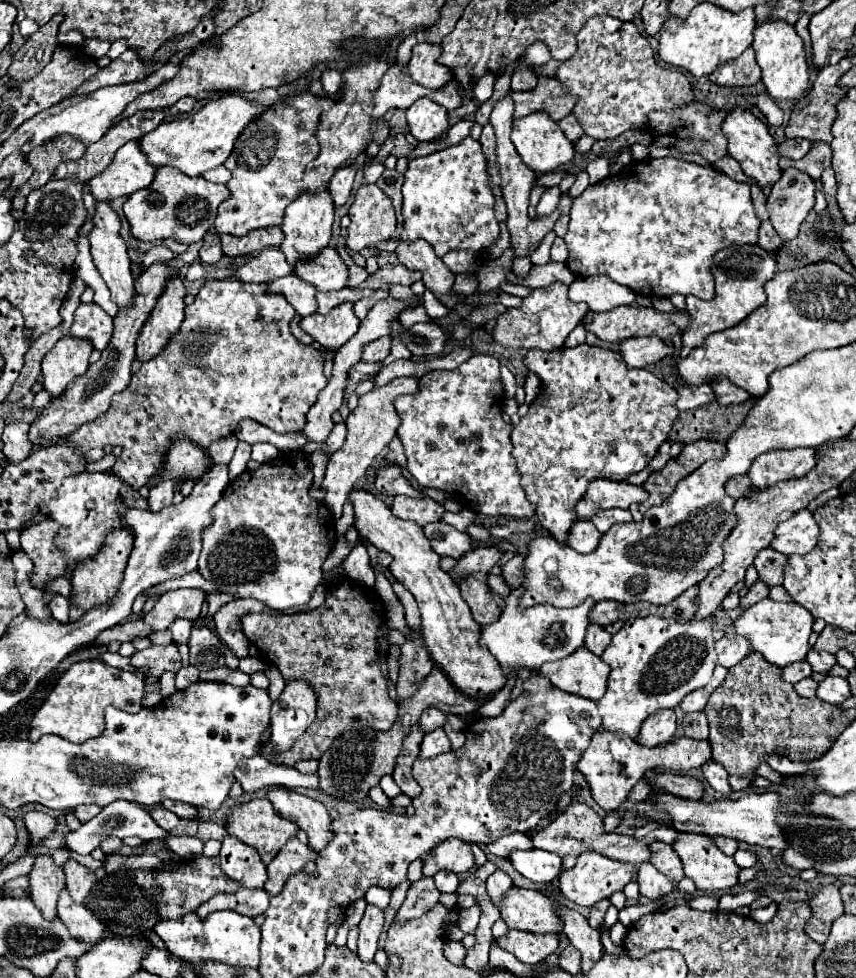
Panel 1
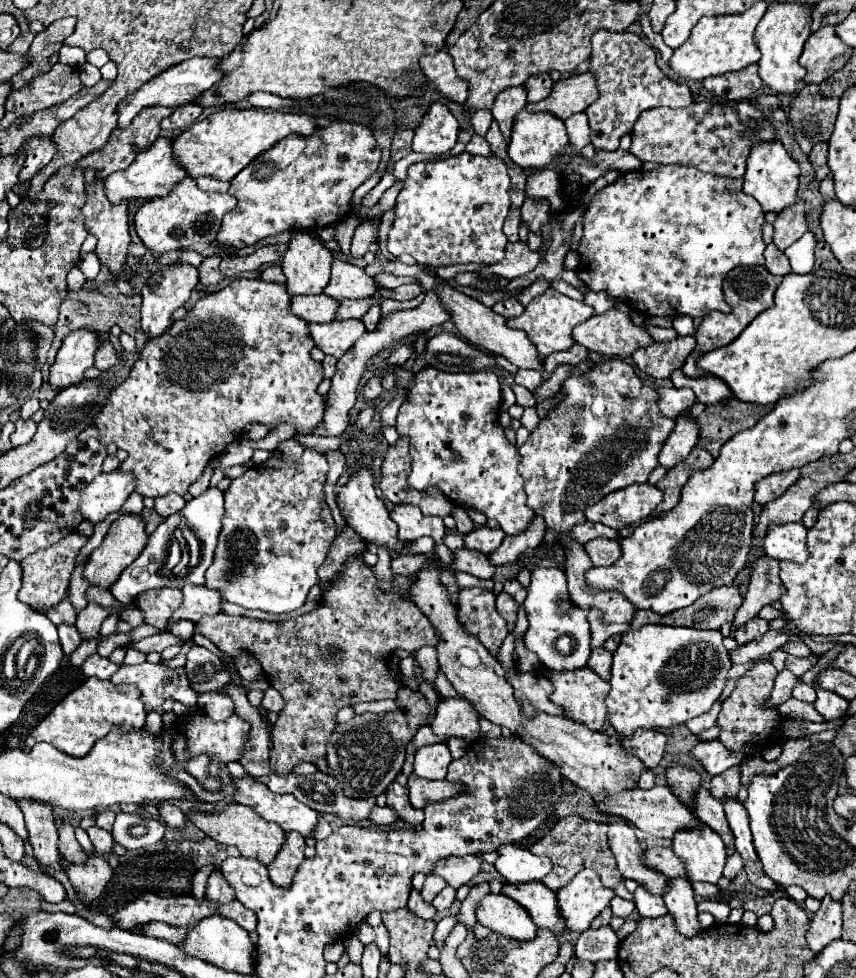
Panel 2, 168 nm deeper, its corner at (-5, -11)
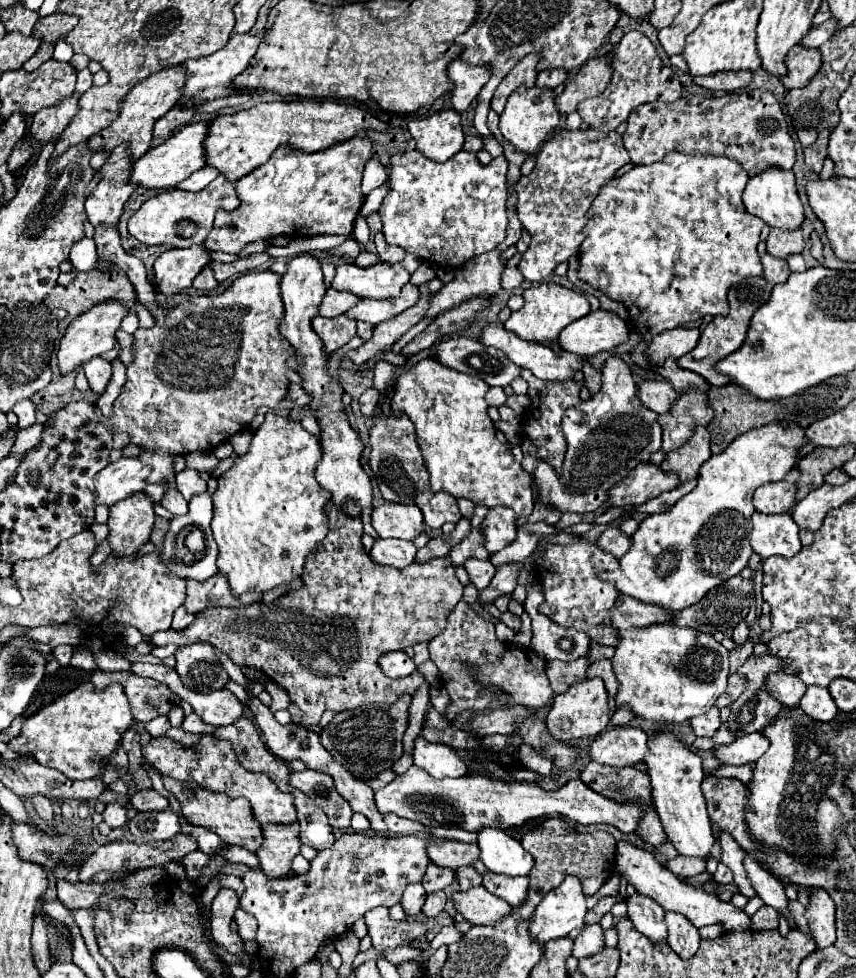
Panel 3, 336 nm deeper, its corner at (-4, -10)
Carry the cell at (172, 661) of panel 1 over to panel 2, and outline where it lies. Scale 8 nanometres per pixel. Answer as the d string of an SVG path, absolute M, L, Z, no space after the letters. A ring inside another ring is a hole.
M138 664L120 666L112 676L114 684L136 684L142 692L142 702L146 710L158 710L166 698L182 702L188 710L196 708L198 694L192 690L184 668L170 668L164 664Z

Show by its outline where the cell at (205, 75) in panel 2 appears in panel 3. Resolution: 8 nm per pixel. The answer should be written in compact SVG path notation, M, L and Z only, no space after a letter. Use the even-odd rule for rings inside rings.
M233 35L229 39L229 43L221 49L221 51L215 51L213 55L209 57L201 57L201 59L189 59L185 61L183 65L187 67L187 81L183 85L183 95L187 97L193 97L193 99L203 99L203 101L209 101L209 99L217 99L217 97L229 97L229 95L241 95L241 93L259 93L259 91L253 91L253 89L237 89L233 87L233 79L247 69L249 61L253 59L257 47L261 43L261 37L253 37L253 35Z

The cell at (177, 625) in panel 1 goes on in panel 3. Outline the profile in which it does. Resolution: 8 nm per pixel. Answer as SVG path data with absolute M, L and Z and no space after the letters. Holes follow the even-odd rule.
M181 605L177 611L175 611L175 617L173 617L173 629L185 629L187 625L191 625L195 619L195 615L187 613L185 607Z

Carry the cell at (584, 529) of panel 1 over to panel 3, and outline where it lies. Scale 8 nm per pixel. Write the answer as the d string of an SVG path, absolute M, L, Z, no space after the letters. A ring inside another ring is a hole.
M607 527L607 529L601 533L597 545L599 545L603 551L609 551L609 553L613 553L613 555L617 555L617 557L623 557L623 555L629 551L629 547L631 547L631 537L625 535L619 527Z

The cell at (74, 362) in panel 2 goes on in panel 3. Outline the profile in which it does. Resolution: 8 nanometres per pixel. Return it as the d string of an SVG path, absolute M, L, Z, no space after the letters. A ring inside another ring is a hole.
M107 299L103 303L97 303L93 305L89 311L81 313L77 319L73 319L67 327L67 333L63 335L61 339L61 345L59 345L59 367L63 373L69 373L73 369L77 369L79 365L83 365L85 361L89 361L91 357L97 357L105 351L111 351L117 337L117 329L121 327L121 321L125 319L125 315L129 313L129 309L117 301L117 299Z

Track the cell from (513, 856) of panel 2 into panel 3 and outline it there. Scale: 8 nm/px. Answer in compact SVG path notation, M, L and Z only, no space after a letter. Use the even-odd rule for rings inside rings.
M481 829L477 833L477 845L481 849L481 861L493 873L529 875L533 867L533 857L521 847L519 841L501 829Z

